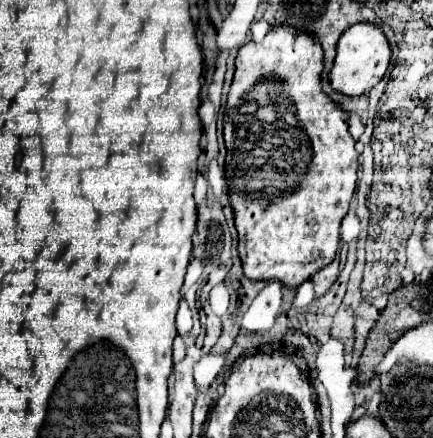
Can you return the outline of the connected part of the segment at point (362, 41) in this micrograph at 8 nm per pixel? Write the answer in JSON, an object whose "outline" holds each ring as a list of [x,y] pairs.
{"outline":[[[356,23],[344,31],[338,43],[338,53],[334,59],[334,67],[330,71],[332,87],[344,95],[362,95],[370,91],[386,73],[390,65],[392,49],[380,27],[374,23]]]}

